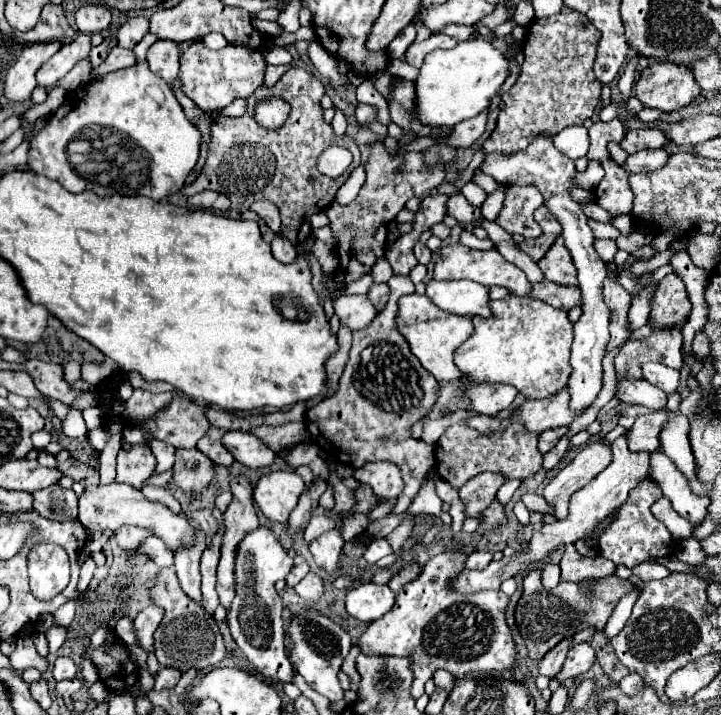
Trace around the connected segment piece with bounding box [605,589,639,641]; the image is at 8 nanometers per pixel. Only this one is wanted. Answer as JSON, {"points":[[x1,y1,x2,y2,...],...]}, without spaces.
{"points":[[639,589,631,591,629,595,625,595,625,597,619,601,619,605,615,607,615,611,613,611,613,615,611,615,611,619,609,619,607,627,605,627,605,637,607,637,607,641,611,641,611,639,625,627,629,615,631,615,631,609,633,609,633,605,635,605,635,601,637,601,637,597,639,597]]}

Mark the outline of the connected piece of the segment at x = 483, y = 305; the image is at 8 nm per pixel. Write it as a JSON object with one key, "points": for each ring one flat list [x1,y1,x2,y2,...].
{"points":[[429,281,425,295,439,309,453,315,489,315,489,291,473,281]]}

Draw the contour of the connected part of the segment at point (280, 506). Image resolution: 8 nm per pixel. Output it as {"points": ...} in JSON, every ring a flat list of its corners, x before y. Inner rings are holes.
{"points":[[291,471,263,475,255,487,255,503,267,519,287,523,289,513,303,493,303,479]]}

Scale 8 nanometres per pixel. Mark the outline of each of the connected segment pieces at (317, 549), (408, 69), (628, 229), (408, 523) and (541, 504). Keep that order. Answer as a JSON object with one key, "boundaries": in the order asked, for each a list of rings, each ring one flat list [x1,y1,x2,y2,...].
{"boundaries":[[[327,531,319,539,309,543,309,549,315,557,315,563,323,567,327,573,333,573,337,569,341,549,343,549,343,537,339,531]],[[389,59,389,65,387,65,387,71,395,77,409,77,411,81,417,79,419,75,419,69,407,65,403,59]],[[617,215,617,217,613,217,613,221,611,221,623,235,629,235,629,233,633,233,635,231,635,225,633,225,633,217,631,215]],[[407,515,407,517,405,517,389,535,387,535,387,541,391,543,391,547,393,547,395,553,403,547,405,539,411,535,413,527,415,527,415,517,413,517,413,515]],[[525,493,521,501,527,505,529,512,551,513,553,508,547,504,543,497,535,493]]]}

